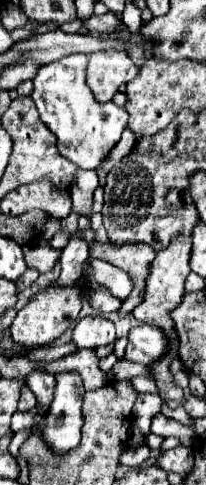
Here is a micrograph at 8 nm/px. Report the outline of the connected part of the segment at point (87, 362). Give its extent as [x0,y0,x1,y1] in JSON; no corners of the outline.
[44,348,106,390]

